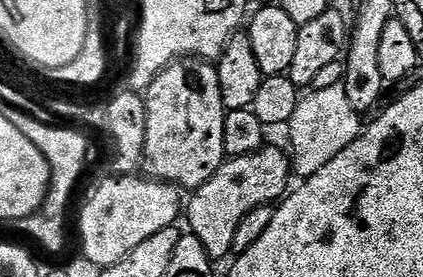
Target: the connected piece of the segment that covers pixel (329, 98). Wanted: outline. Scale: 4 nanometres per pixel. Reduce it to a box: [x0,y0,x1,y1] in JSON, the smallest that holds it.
[288,85,364,179]

